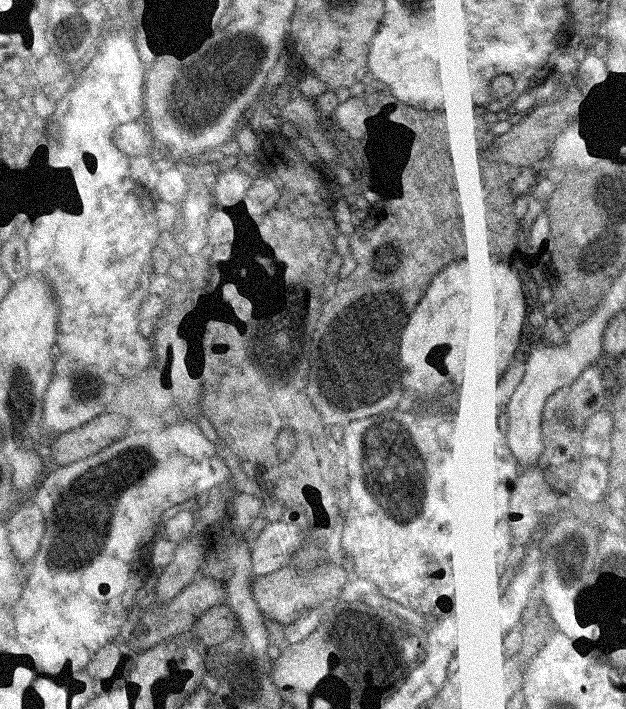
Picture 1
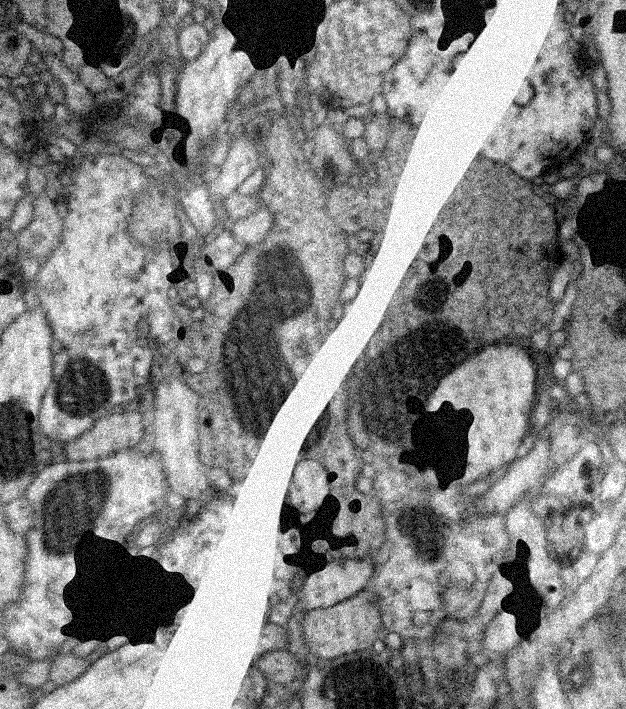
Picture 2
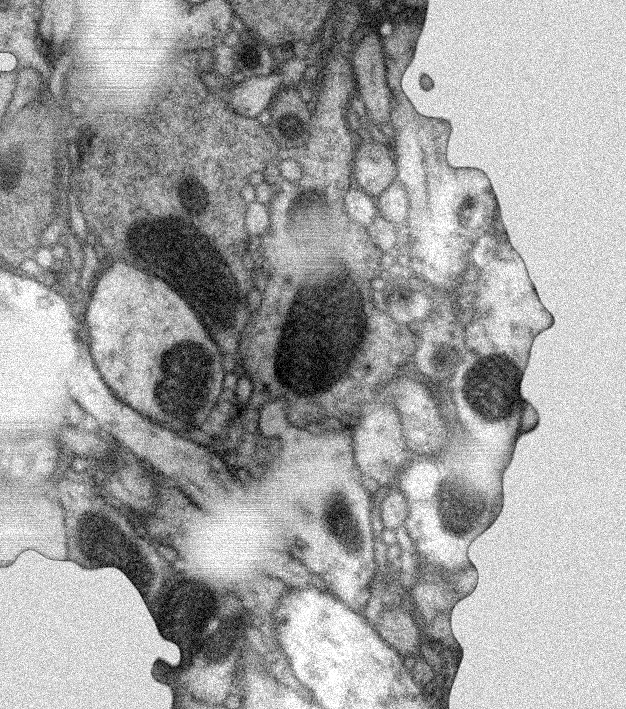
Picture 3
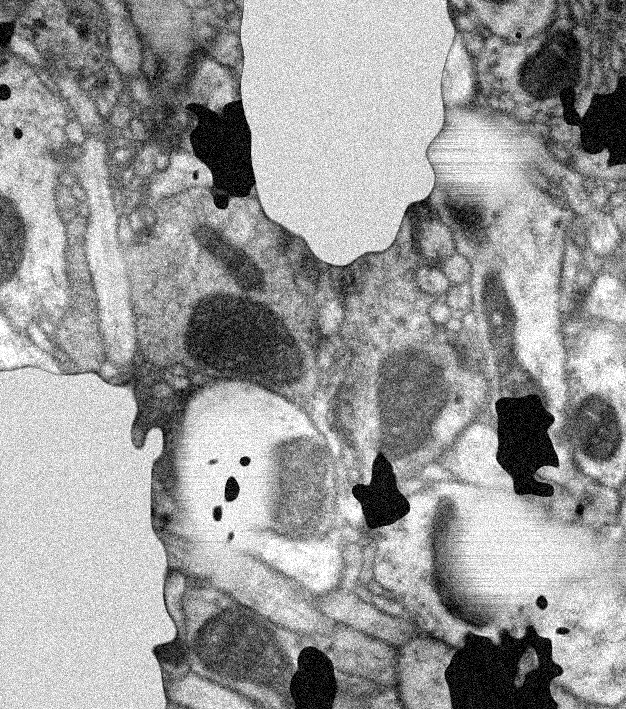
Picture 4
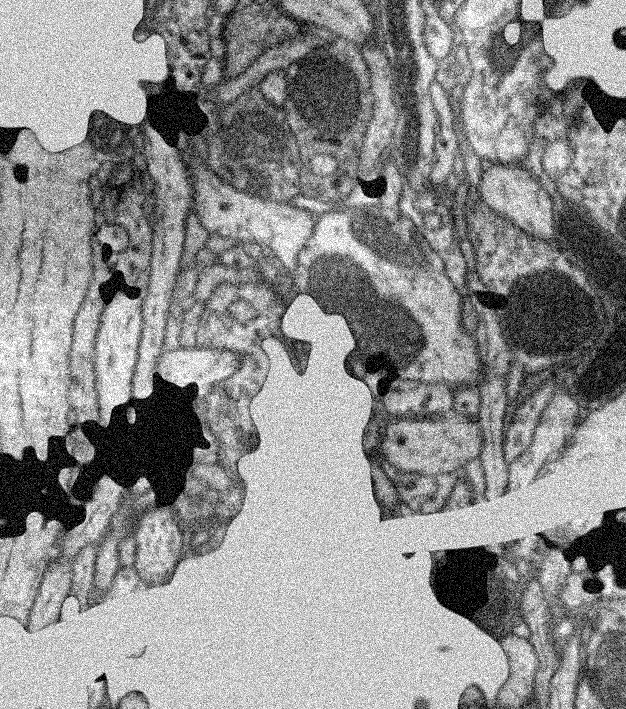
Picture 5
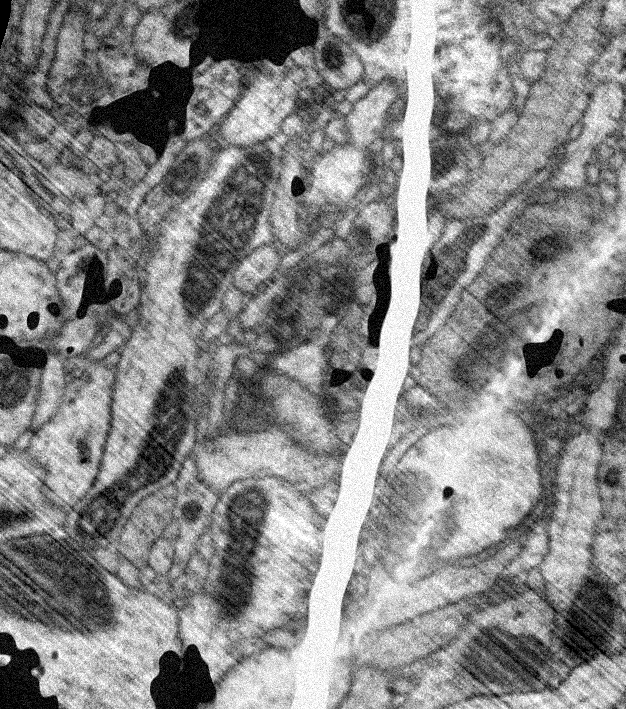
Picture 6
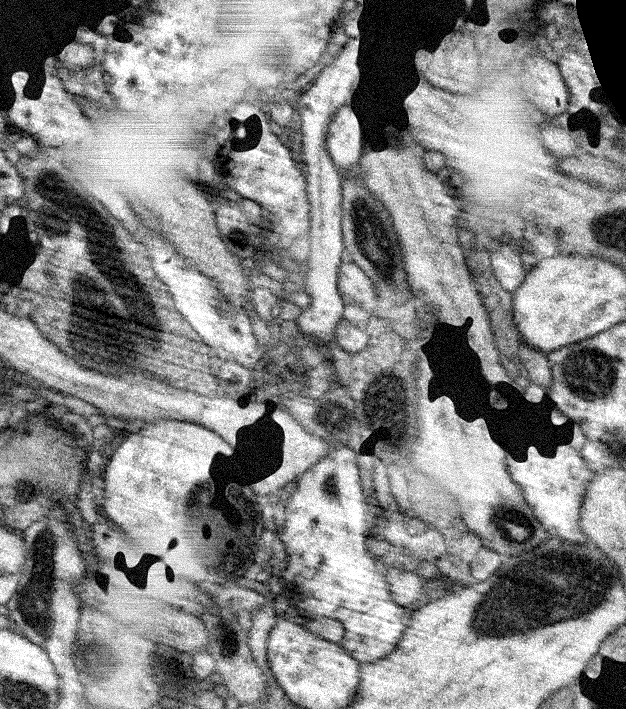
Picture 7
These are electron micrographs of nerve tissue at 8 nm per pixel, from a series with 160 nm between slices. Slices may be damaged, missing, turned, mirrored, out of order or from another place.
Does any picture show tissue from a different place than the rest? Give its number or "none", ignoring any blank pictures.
5

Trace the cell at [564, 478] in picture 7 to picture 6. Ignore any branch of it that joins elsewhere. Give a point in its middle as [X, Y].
[72, 447]

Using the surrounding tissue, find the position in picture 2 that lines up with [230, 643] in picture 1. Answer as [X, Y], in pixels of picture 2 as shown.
[270, 684]

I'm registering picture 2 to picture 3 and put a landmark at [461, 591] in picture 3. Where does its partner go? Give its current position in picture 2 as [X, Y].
[51, 595]

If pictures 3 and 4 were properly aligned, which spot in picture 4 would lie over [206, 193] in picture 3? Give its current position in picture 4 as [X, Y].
[273, 282]

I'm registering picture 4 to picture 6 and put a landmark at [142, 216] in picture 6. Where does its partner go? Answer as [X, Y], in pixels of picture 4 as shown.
[556, 203]

